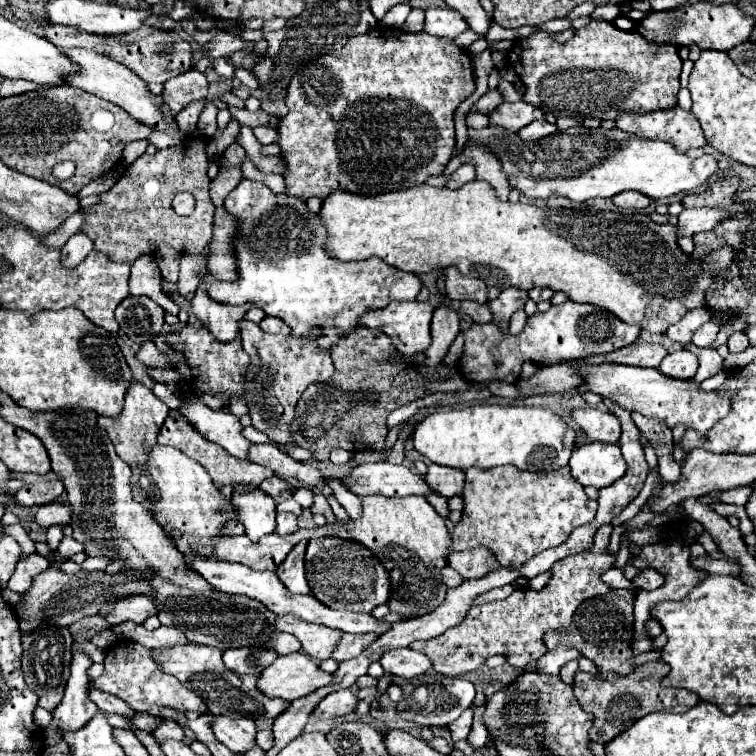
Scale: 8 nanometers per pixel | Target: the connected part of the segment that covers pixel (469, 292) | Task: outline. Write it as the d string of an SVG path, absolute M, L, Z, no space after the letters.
M444 268L440 274L446 278L446 294L450 300L474 300L474 302L488 302L488 288L478 278L462 276L456 268Z

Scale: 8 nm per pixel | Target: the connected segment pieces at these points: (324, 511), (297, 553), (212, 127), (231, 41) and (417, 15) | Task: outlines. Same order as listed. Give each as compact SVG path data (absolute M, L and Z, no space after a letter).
M316 494L316 496L314 496L314 506L312 506L310 510L312 510L314 514L322 514L328 524L336 524L336 516L332 514L332 508L328 506L328 502L326 502L326 498L324 498L322 494Z
M300 540L292 552L286 556L284 564L276 570L280 576L280 582L294 594L310 594L306 574L304 574L304 554L306 554L306 544L308 540Z
M208 102L204 112L200 114L200 120L198 120L198 128L206 134L206 136L214 136L216 134L216 114L218 114L218 108L214 102Z
M220 30L220 32L216 34L214 42L212 42L208 48L204 48L204 50L206 50L212 58L220 58L220 56L228 56L228 54L232 54L232 52L242 50L246 44L250 44L250 42L246 42L246 40L242 40L242 38L236 38L236 36L232 36L232 34Z
M412 8L412 12L408 14L404 26L402 26L406 32L422 32L424 30L424 10L418 10L418 8Z

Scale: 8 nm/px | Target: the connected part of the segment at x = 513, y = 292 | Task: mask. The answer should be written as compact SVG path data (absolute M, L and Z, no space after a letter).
M506 288L502 290L502 294L496 300L488 302L488 308L492 312L492 322L498 324L504 332L508 332L508 324L510 318L516 310L522 310L524 304L528 300L528 292L520 290L520 288Z

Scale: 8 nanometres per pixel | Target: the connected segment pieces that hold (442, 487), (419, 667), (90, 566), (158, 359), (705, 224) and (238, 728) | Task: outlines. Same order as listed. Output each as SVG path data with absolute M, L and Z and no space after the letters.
M430 464L424 480L436 494L440 494L444 498L460 496L464 490L464 472L462 470L452 470L446 466Z
M398 648L398 650L384 652L384 656L380 658L380 664L386 672L406 678L406 680L416 678L432 668L432 660L428 660L426 654L414 652L410 648Z
M86 558L82 562L82 570L84 572L94 572L94 570L104 570L108 566L106 558Z
M152 341L145 342L136 354L138 360L147 367L170 369L170 359L162 354Z
M688 208L678 216L676 236L684 238L684 236L694 236L696 232L712 230L724 216L726 212L718 208Z
M220 716L212 724L216 738L236 754L246 754L256 746L256 722L248 718L228 718Z

